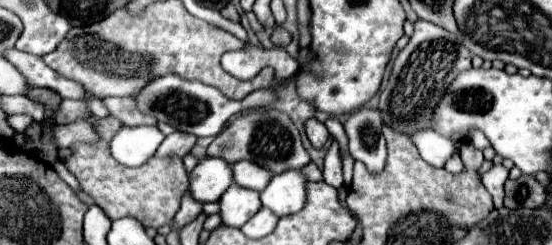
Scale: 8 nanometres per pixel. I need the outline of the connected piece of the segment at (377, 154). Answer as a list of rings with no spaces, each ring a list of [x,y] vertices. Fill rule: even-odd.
[[[367,105],[349,113],[345,121],[345,133],[349,137],[349,153],[353,159],[363,161],[371,173],[379,173],[385,165],[387,149],[381,137],[381,115]]]

